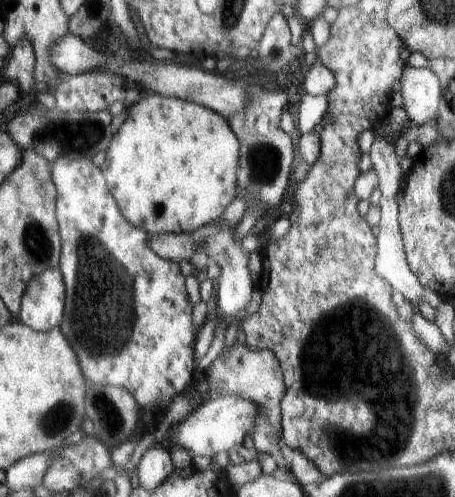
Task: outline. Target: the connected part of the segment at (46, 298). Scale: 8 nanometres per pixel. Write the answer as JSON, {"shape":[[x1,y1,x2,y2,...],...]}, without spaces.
{"shape":[[57,267,36,274,27,283,20,306,19,320,37,332,50,332,64,319,67,286]]}

